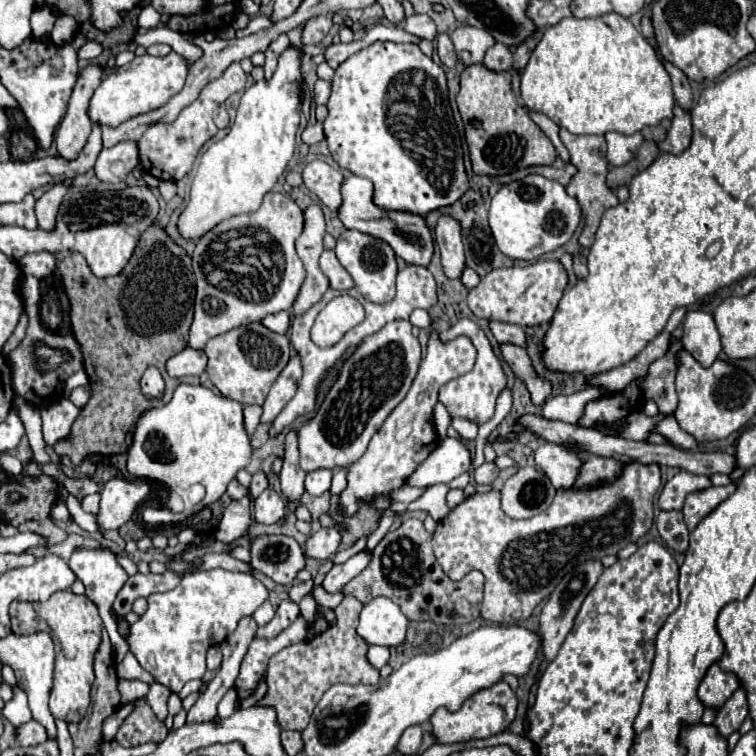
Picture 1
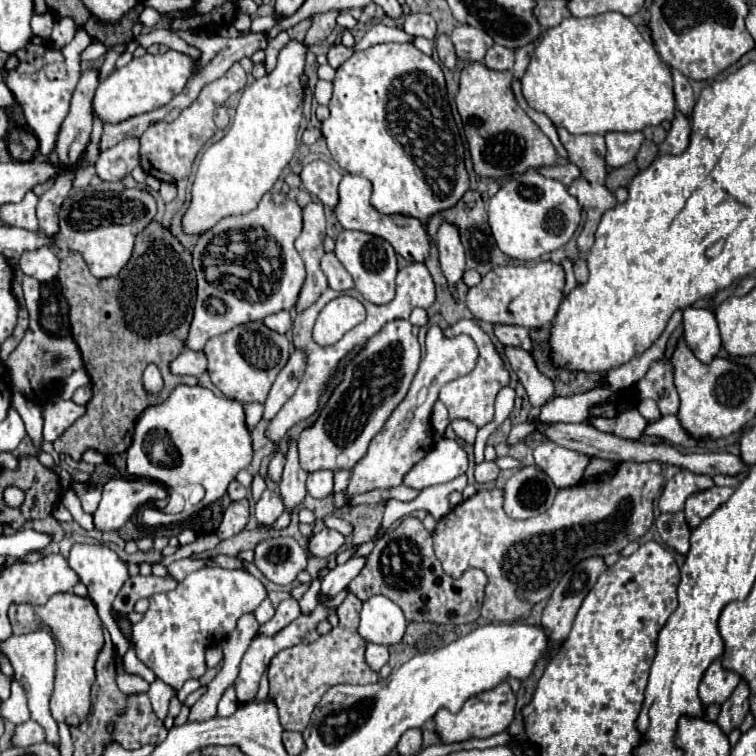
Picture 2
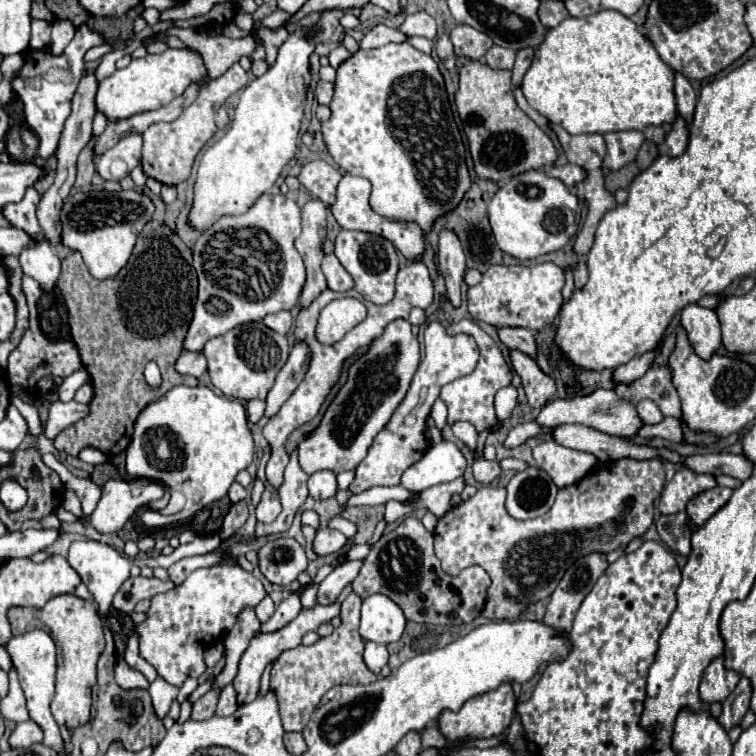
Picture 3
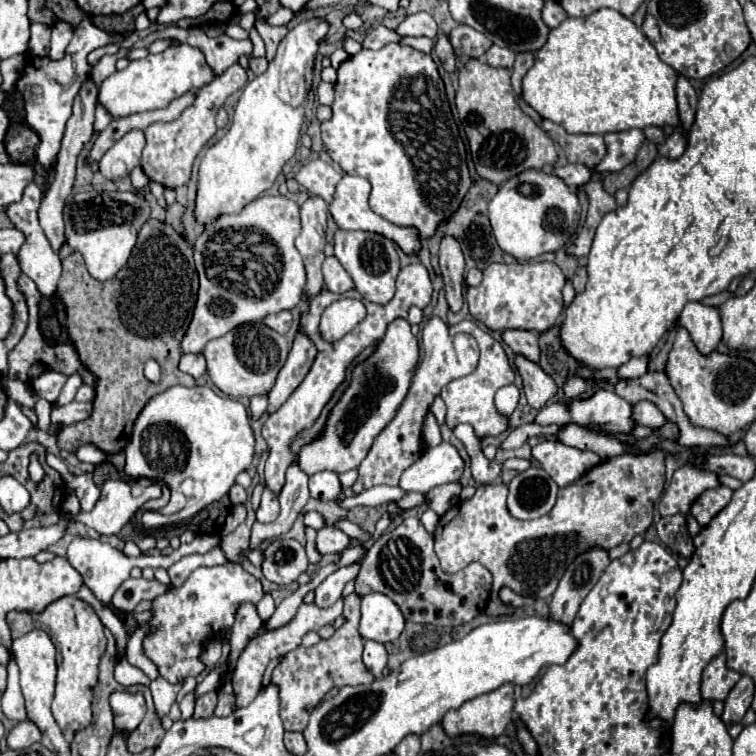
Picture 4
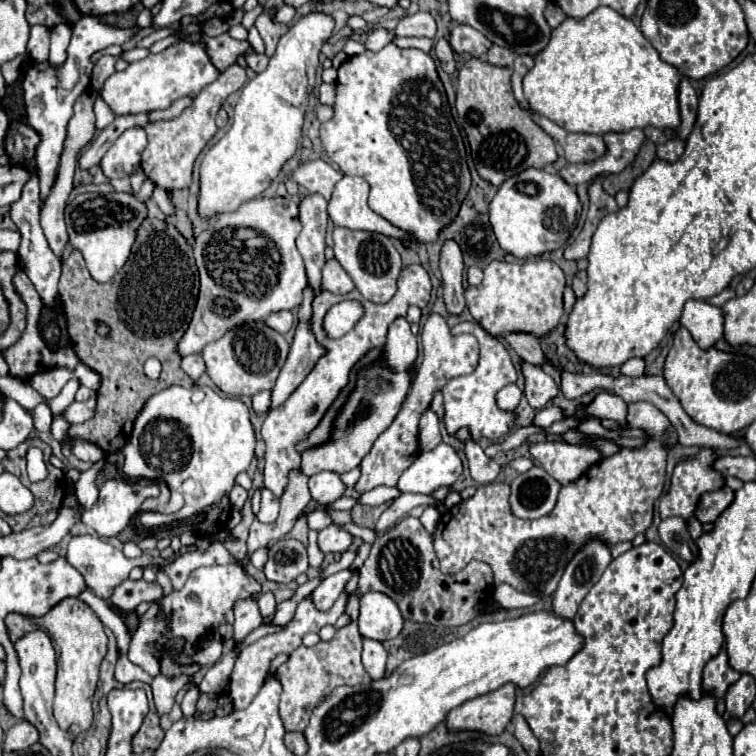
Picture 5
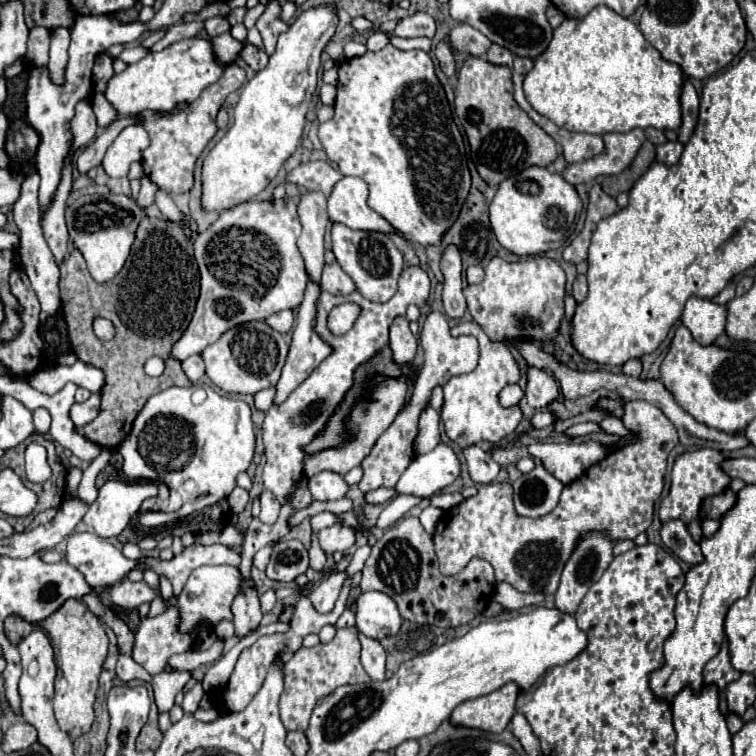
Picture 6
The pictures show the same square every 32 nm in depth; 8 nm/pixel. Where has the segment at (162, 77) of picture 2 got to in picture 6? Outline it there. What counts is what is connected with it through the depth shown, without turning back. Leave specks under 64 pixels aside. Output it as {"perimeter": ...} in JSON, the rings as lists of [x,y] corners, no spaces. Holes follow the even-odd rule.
{"perimeter":[[[206,38],[180,40],[162,52],[150,52],[124,72],[114,74],[106,84],[106,100],[118,114],[140,114],[144,110],[172,110],[178,102],[194,102],[200,92],[222,76],[224,68],[216,64]]]}

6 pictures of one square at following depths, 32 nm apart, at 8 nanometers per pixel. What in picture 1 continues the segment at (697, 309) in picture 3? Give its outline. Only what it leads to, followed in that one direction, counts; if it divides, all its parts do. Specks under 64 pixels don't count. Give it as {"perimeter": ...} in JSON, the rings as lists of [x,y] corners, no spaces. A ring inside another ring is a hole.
{"perimeter":[[[690,310],[684,318],[684,334],[682,344],[688,354],[700,362],[700,366],[712,366],[722,352],[720,336],[710,312],[704,310]]]}

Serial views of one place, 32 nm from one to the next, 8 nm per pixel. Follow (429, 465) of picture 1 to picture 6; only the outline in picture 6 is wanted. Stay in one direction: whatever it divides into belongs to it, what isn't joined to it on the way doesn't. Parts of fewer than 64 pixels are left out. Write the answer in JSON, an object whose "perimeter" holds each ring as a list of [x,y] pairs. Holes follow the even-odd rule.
{"perimeter":[[[438,444],[434,450],[416,456],[412,464],[400,476],[398,494],[434,496],[442,488],[450,486],[460,476],[460,460],[448,444]]]}

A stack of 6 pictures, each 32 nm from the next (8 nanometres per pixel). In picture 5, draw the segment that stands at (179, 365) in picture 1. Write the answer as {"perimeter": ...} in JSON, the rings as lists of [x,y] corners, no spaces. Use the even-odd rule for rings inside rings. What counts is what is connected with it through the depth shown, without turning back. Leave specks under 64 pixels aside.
{"perimeter":[[[190,354],[190,356],[184,356],[182,358],[182,364],[180,364],[180,368],[196,382],[202,374],[204,374],[204,370],[206,370],[206,364],[204,364],[204,358],[202,358],[202,354]]]}

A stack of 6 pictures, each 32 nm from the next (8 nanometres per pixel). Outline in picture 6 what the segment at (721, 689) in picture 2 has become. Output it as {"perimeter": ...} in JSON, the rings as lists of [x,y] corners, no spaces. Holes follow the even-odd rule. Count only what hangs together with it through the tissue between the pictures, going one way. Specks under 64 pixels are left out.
{"perimeter":[[[722,644],[720,652],[704,666],[704,686],[716,686],[722,692],[724,686],[734,682],[736,678],[740,678],[740,672],[732,668],[728,646]]]}

